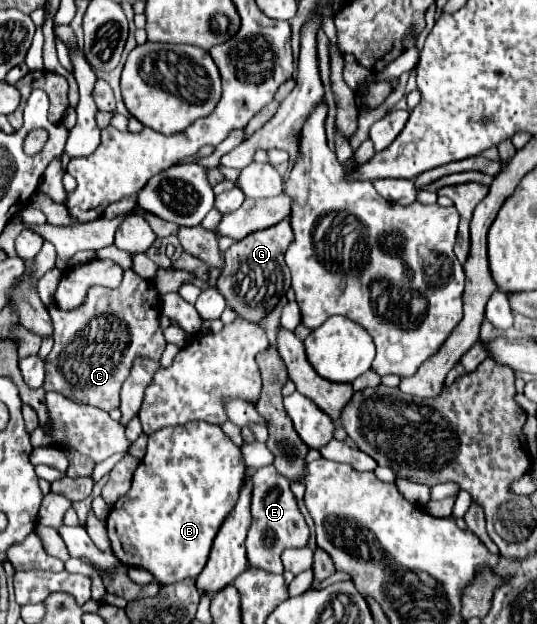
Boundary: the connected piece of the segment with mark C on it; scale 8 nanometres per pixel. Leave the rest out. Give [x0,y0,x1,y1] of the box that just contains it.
[45,271,165,411]

